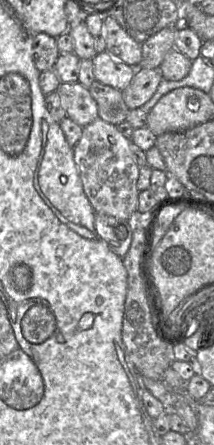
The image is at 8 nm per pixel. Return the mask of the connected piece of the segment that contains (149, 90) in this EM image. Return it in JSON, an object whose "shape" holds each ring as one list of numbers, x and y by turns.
{"shape":[[136,68,130,84,122,91,126,106,140,108,154,95,161,81,159,69]]}

